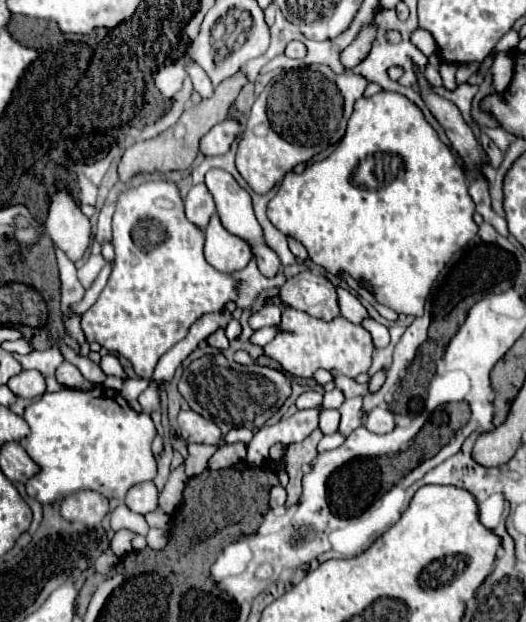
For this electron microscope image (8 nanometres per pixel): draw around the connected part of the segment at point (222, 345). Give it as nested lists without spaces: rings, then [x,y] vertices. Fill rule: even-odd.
[[[224,329],[214,331],[206,341],[208,341],[210,347],[216,347],[216,349],[226,349],[226,347],[228,347],[228,339],[226,339],[226,335],[224,335]]]

